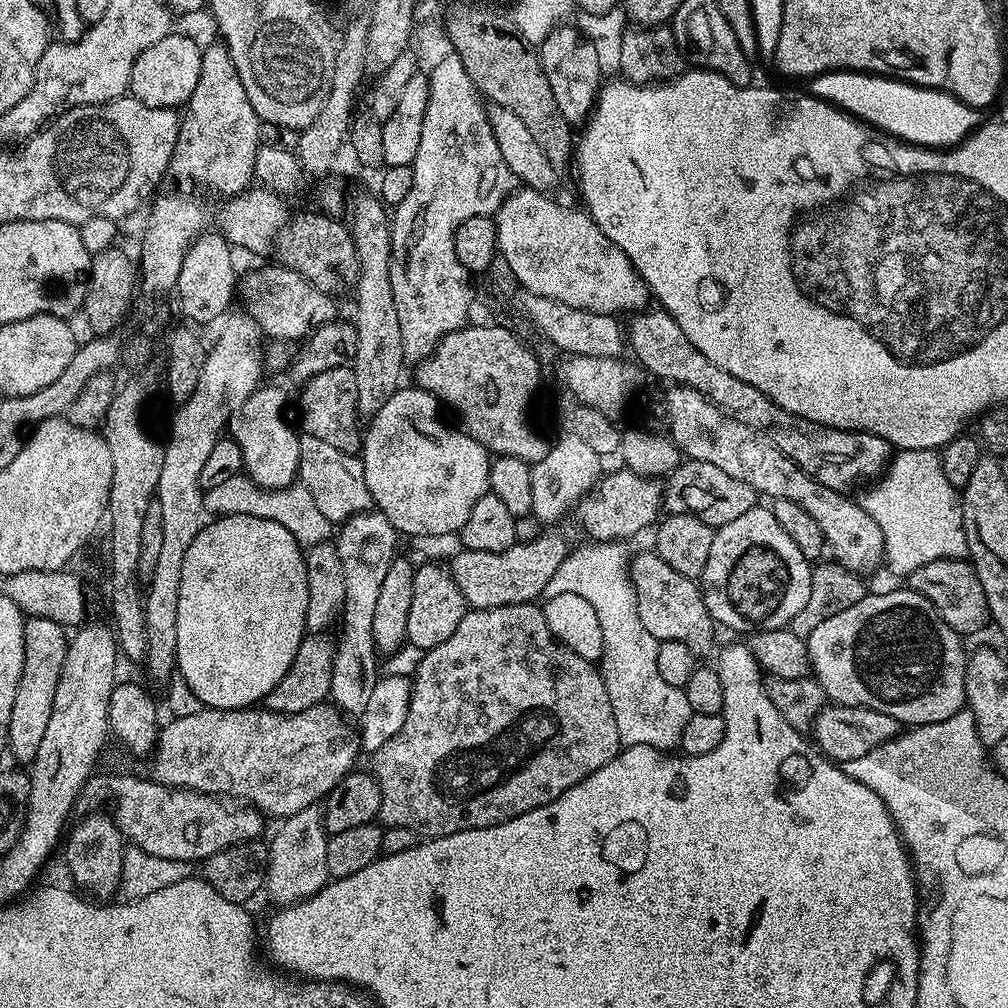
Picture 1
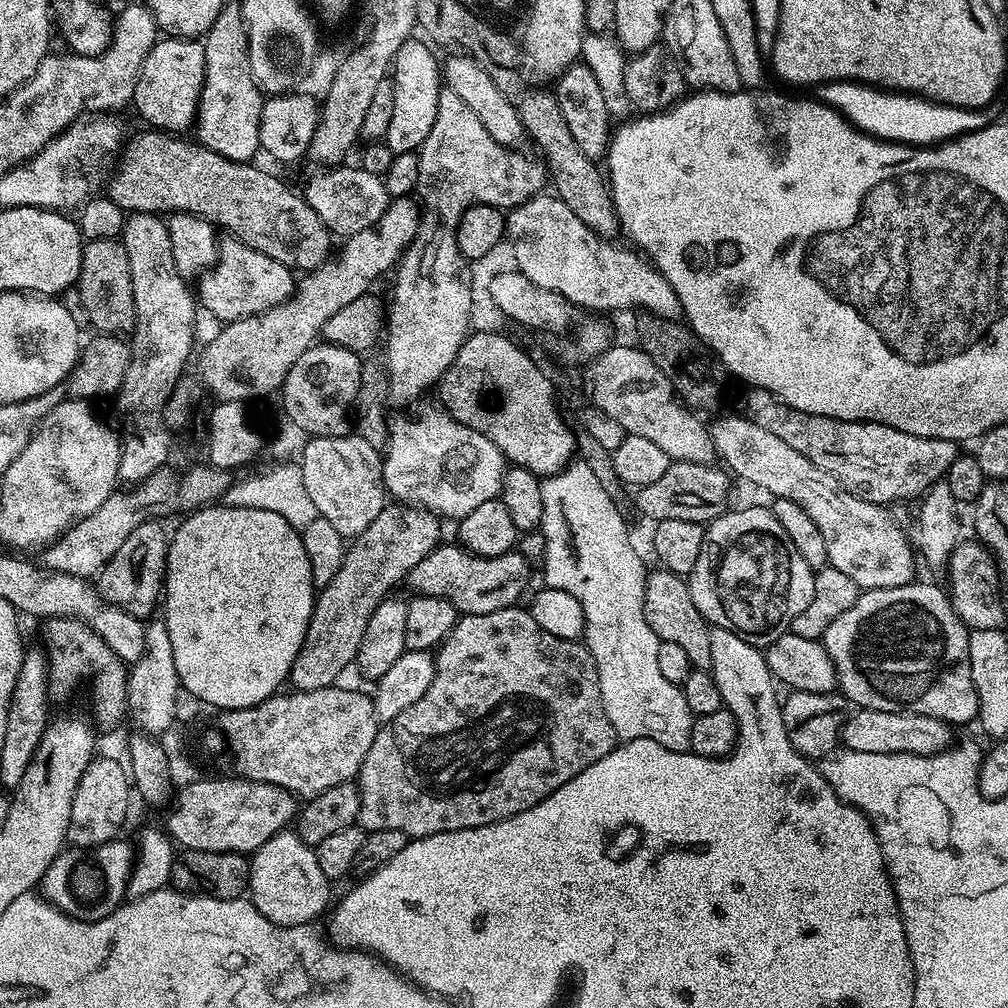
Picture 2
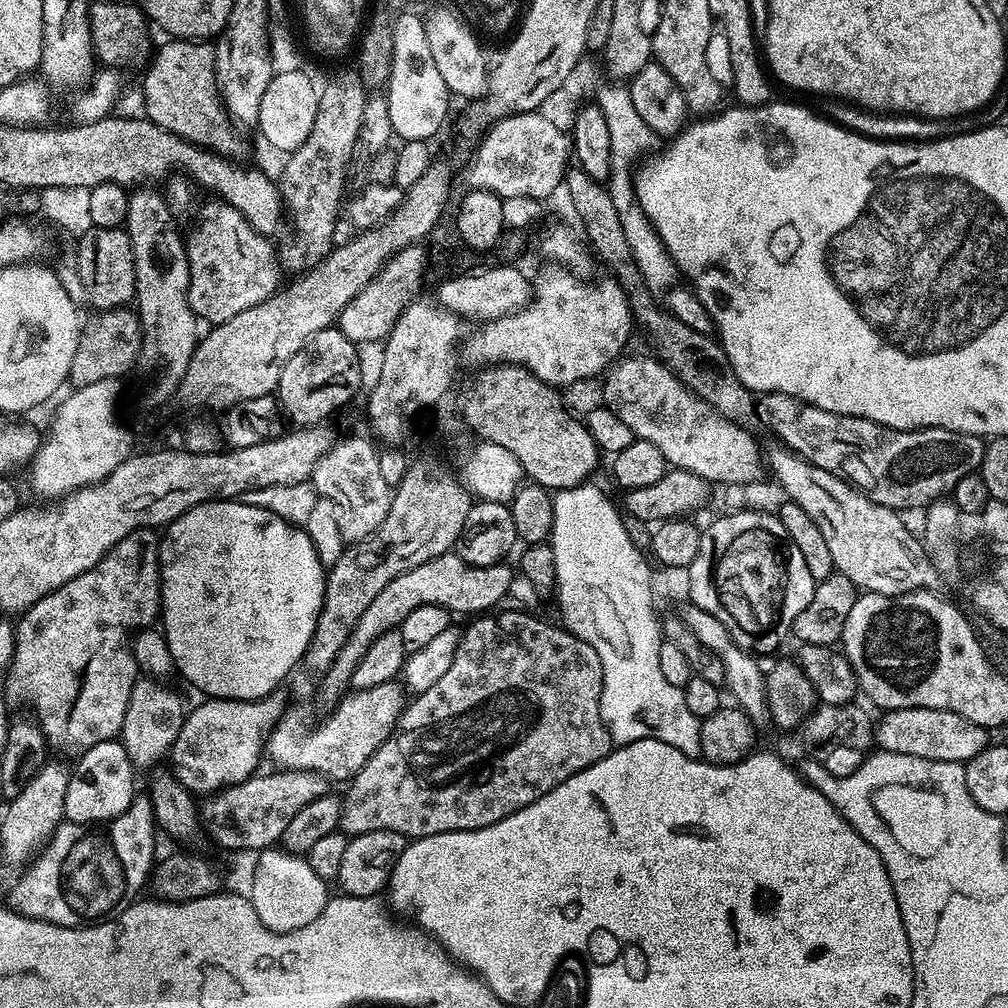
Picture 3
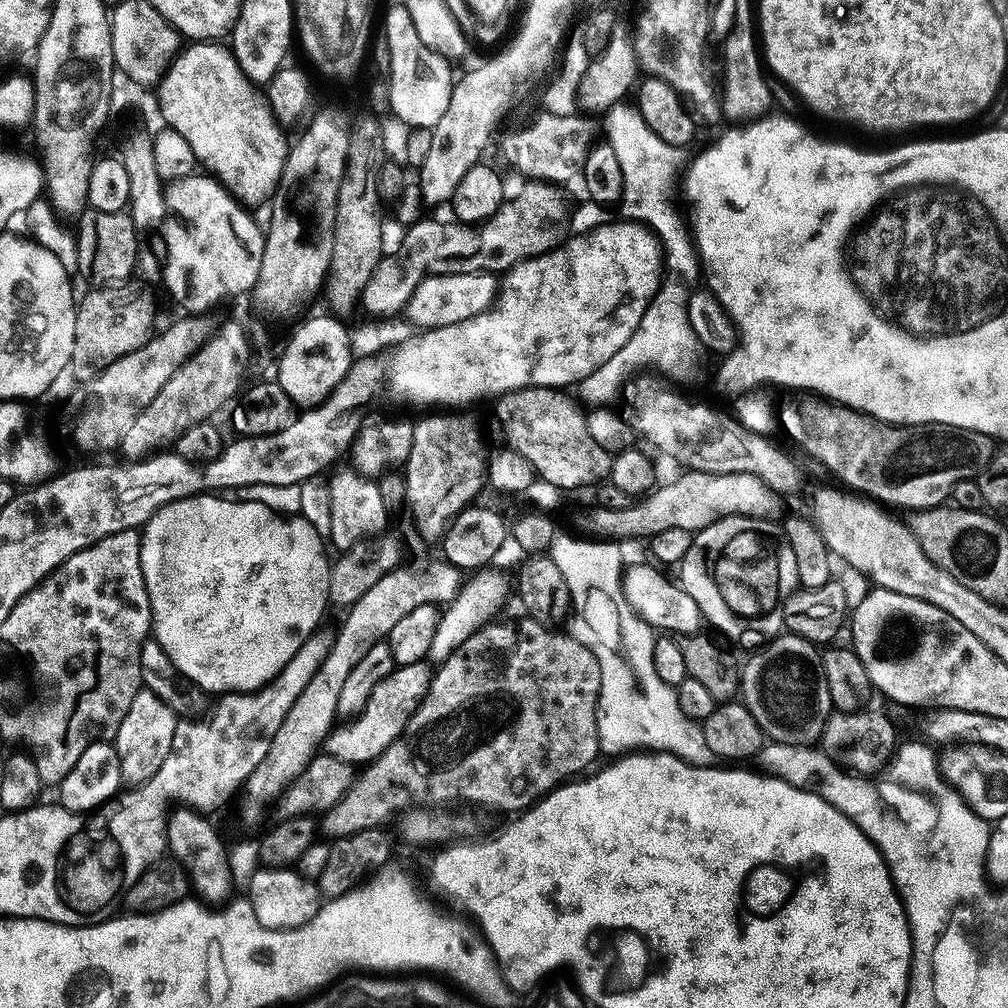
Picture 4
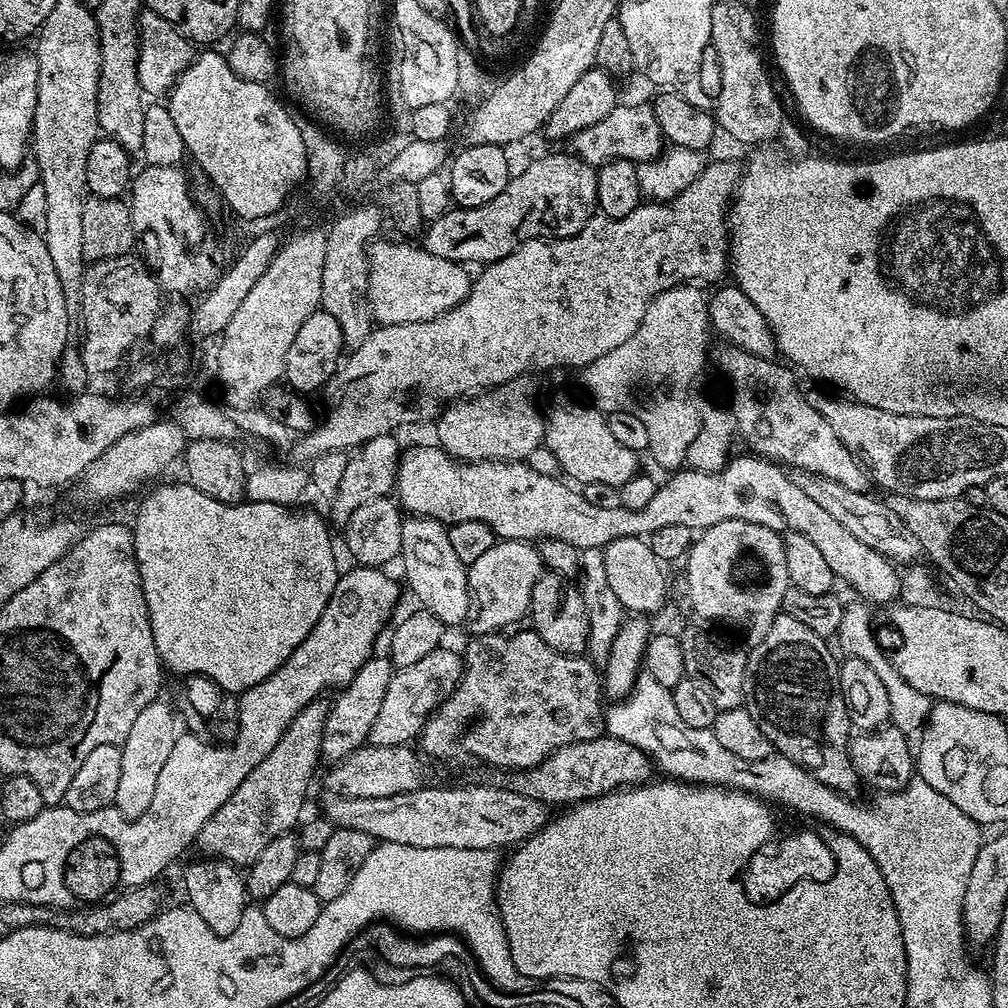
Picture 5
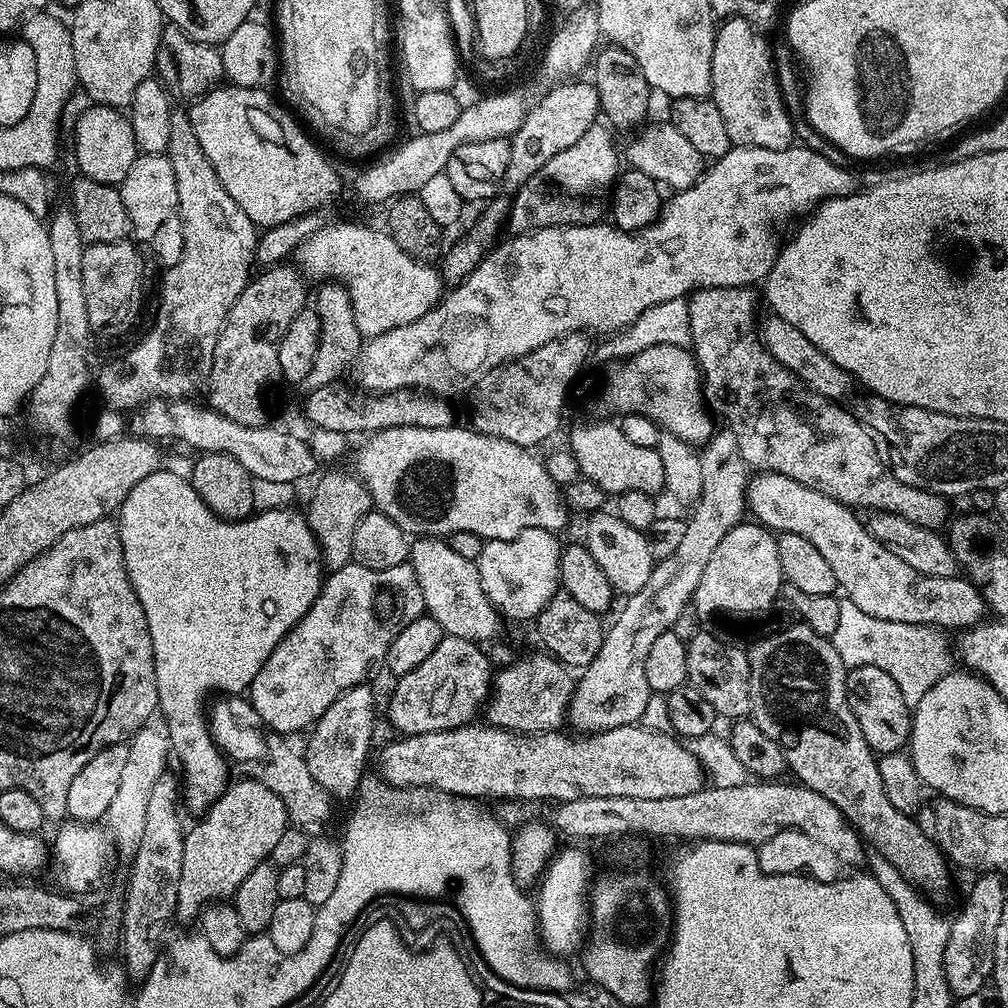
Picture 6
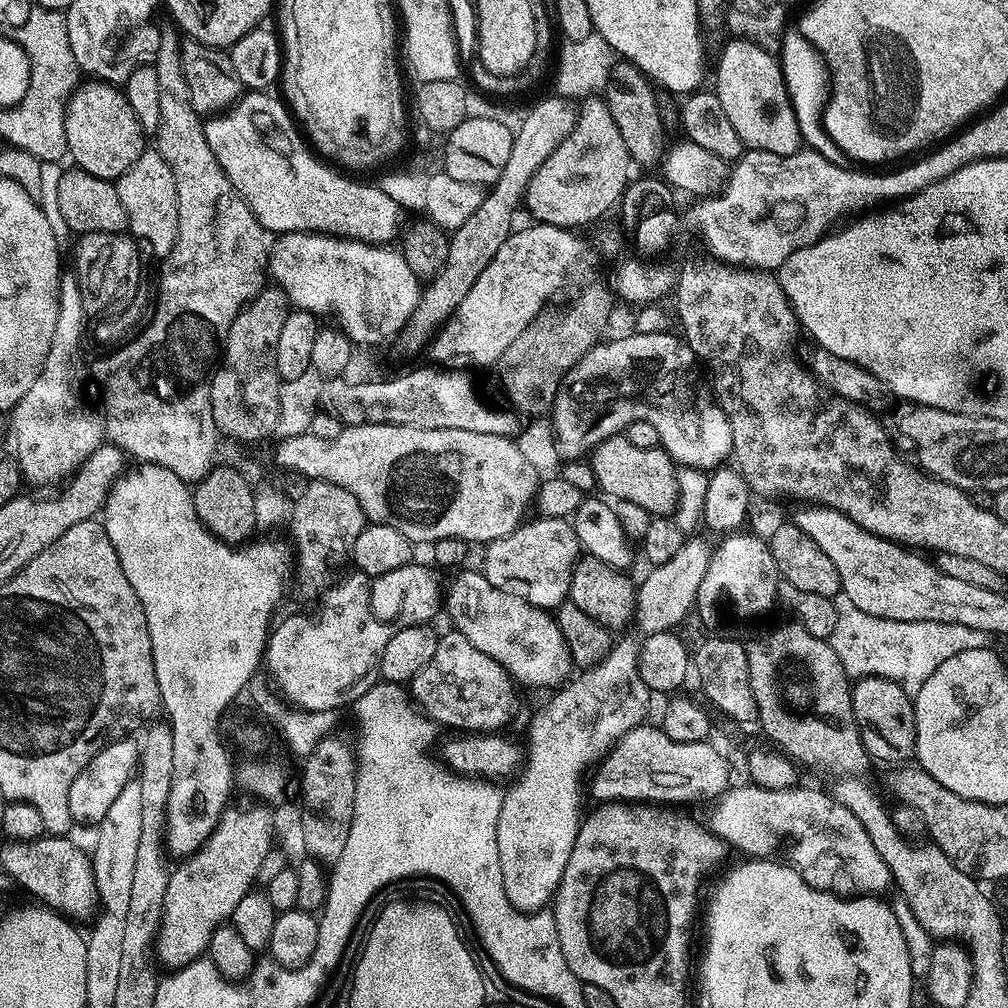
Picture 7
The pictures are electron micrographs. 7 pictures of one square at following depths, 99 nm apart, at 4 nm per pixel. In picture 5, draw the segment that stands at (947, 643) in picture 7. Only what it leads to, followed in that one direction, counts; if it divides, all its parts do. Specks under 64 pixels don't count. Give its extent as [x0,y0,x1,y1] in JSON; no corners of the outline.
[834,602,933,734]

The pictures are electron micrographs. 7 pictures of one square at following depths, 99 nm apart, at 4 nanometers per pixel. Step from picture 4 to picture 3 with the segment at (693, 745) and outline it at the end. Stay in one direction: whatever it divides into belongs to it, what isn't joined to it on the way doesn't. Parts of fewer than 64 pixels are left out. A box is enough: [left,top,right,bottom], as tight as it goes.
[600,648,701,757]

